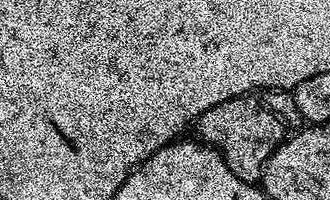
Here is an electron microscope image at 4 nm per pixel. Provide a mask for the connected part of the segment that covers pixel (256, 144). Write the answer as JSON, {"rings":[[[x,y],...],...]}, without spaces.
{"rings":[[[264,89],[238,95],[221,105],[213,105],[197,120],[198,138],[208,147],[215,148],[219,156],[241,177],[241,181],[258,184],[269,157],[283,144],[289,133],[300,130],[301,120],[294,94],[287,89]]]}

